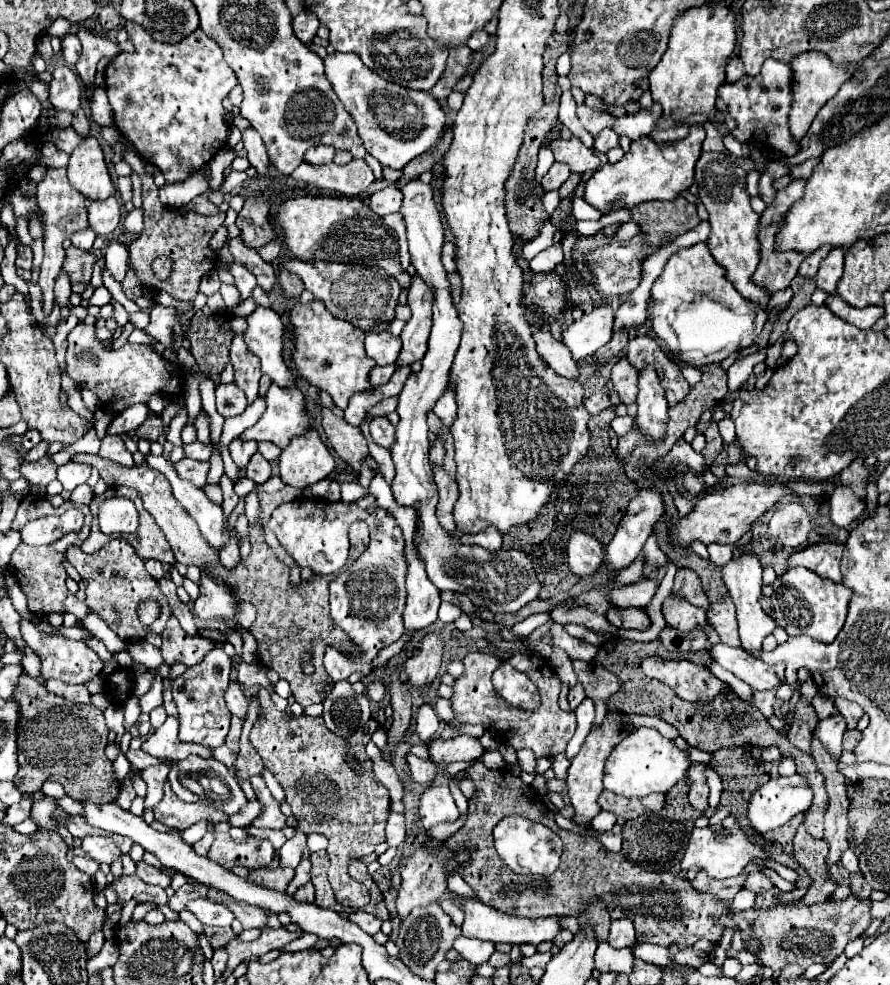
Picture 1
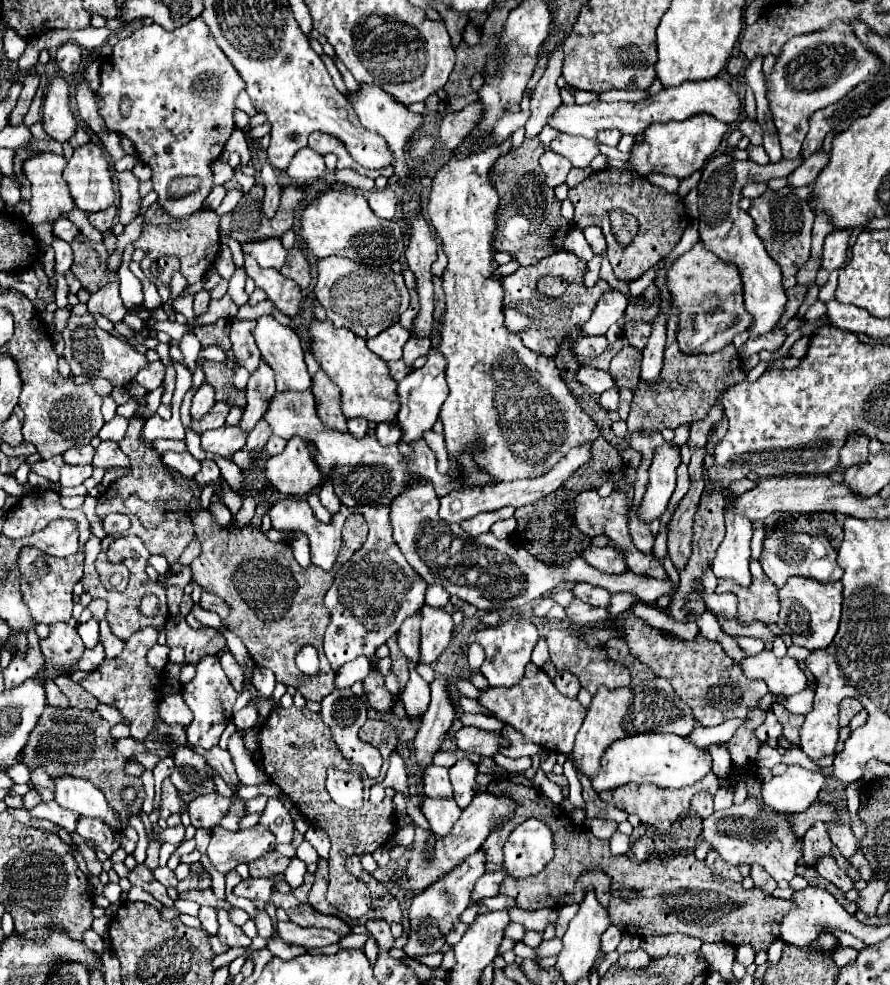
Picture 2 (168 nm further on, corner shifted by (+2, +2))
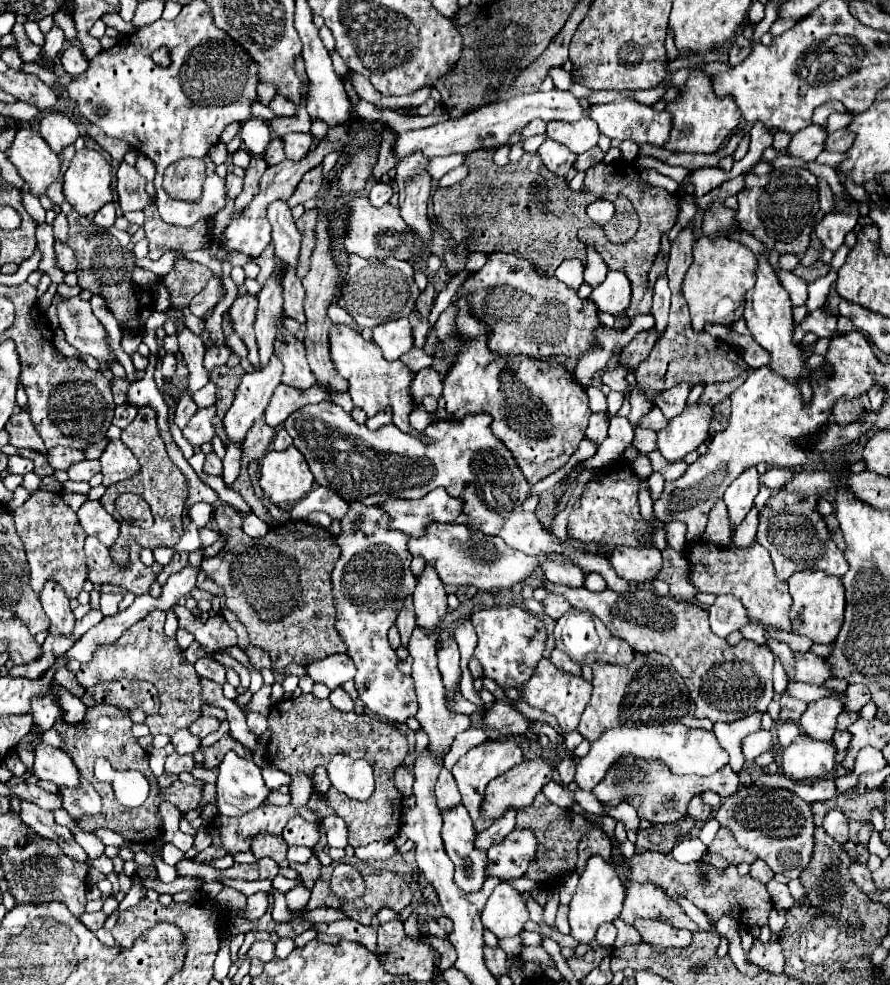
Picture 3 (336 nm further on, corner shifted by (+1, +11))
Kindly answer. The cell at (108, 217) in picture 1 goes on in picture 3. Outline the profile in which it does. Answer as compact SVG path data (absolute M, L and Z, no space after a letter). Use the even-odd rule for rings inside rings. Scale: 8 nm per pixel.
M107 203L105 207L101 207L101 211L97 211L97 215L93 217L93 221L95 221L97 225L111 227L113 221L115 221L115 207L113 207L113 203Z

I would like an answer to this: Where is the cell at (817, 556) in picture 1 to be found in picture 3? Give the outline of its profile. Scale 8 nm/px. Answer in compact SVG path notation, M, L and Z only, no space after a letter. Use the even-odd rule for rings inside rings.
M787 491L773 493L759 513L759 531L757 543L763 545L775 565L775 573L781 581L787 581L795 571L805 569L821 569L827 575L843 575L849 565L837 545L831 541L829 531L823 523L823 517L815 511L817 495L801 499L801 495L793 495Z

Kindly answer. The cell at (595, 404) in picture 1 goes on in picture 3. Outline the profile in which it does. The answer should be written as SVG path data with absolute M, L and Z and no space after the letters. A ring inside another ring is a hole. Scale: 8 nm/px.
M611 391L607 396L608 410L611 416L615 416L623 403L623 394L616 391Z

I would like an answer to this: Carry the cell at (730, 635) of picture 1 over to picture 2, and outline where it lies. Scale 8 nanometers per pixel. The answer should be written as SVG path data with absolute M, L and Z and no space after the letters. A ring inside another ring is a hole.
M718 580L716 592L732 592L738 598L738 616L744 622L760 620L766 624L778 622L780 600L772 580L752 580L750 586L740 586L734 580Z

